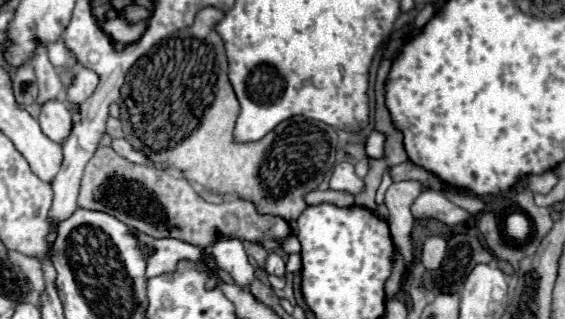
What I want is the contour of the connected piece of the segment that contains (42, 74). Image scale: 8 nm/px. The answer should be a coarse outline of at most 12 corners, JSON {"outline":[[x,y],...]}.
{"outline":[[38,43],[28,65],[36,73],[38,103],[62,95],[62,79]]}

